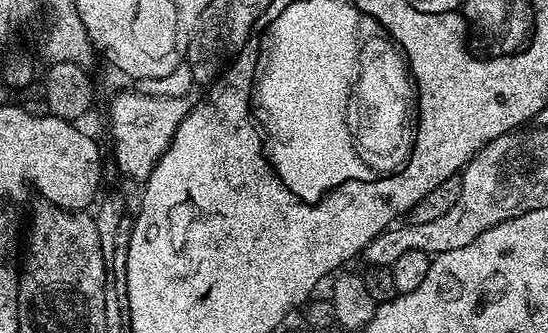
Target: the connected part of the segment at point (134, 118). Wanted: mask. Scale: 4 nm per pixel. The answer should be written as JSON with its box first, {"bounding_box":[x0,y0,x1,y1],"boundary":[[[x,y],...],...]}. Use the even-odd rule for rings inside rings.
{"bounding_box":[109,92,191,180],"boundary":[[[121,92],[109,104],[109,136],[113,139],[113,160],[129,180],[149,179],[154,164],[168,150],[175,132],[187,118],[191,100],[185,96],[148,96],[145,92]]]}

